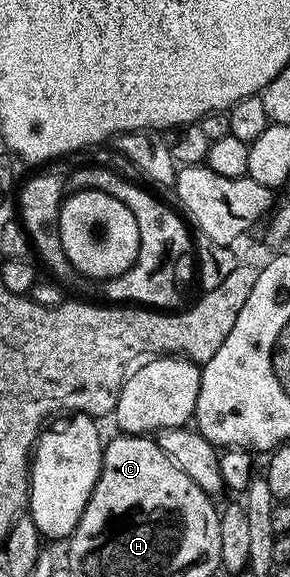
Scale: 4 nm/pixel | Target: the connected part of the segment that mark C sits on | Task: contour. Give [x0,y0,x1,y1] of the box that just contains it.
[72,434,220,556]

